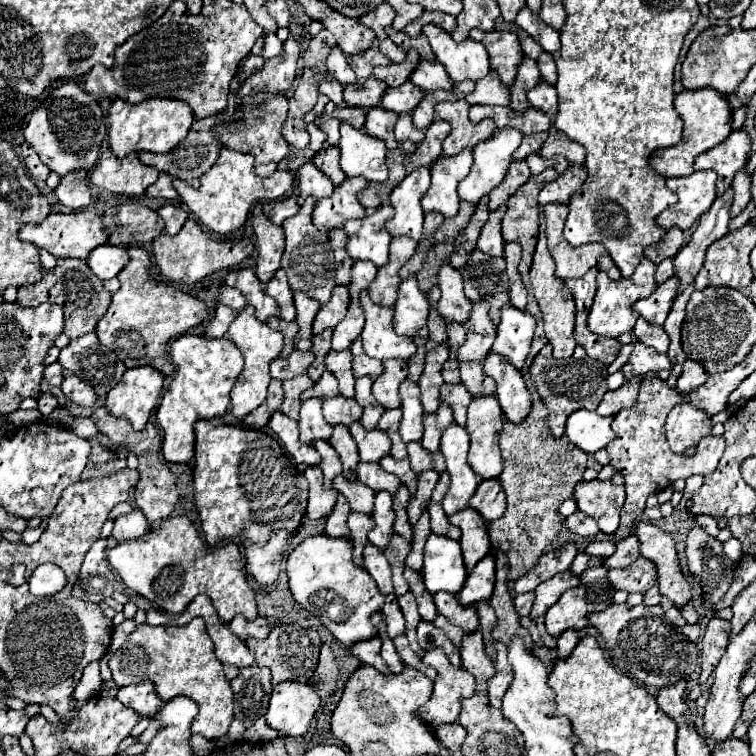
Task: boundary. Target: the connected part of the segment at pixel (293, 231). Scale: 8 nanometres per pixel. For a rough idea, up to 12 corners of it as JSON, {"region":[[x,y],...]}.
{"region":[[316,199],[284,219],[282,269],[294,291],[326,303],[334,253],[310,223]]}

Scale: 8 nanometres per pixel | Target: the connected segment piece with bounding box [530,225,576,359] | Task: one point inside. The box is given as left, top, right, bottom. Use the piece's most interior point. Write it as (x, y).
(557, 306)

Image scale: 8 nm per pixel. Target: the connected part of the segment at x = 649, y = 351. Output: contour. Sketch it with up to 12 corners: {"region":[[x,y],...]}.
{"region":[[640,341],[626,365],[624,379],[670,369],[670,359]]}

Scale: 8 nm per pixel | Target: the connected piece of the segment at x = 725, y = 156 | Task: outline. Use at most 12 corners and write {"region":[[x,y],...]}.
{"region":[[732,131],[698,155],[694,169],[716,171],[722,195],[746,165],[750,137]]}

